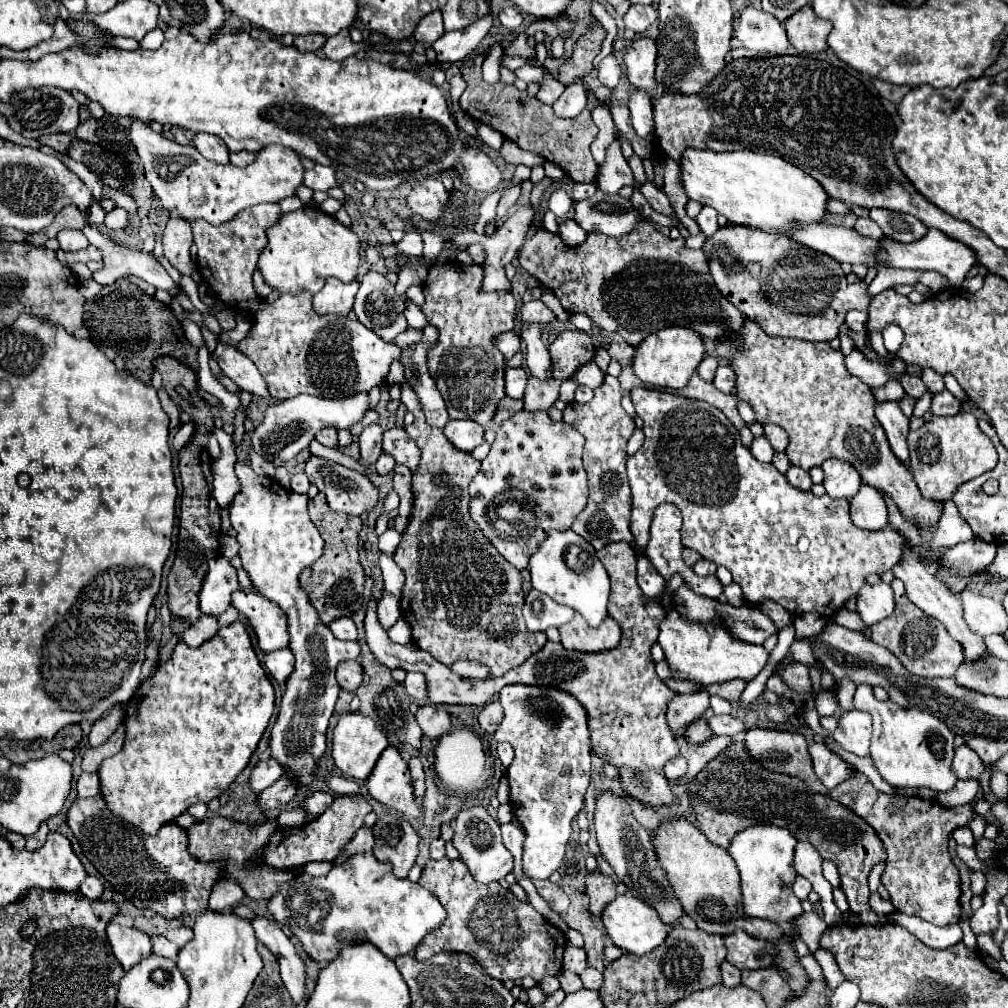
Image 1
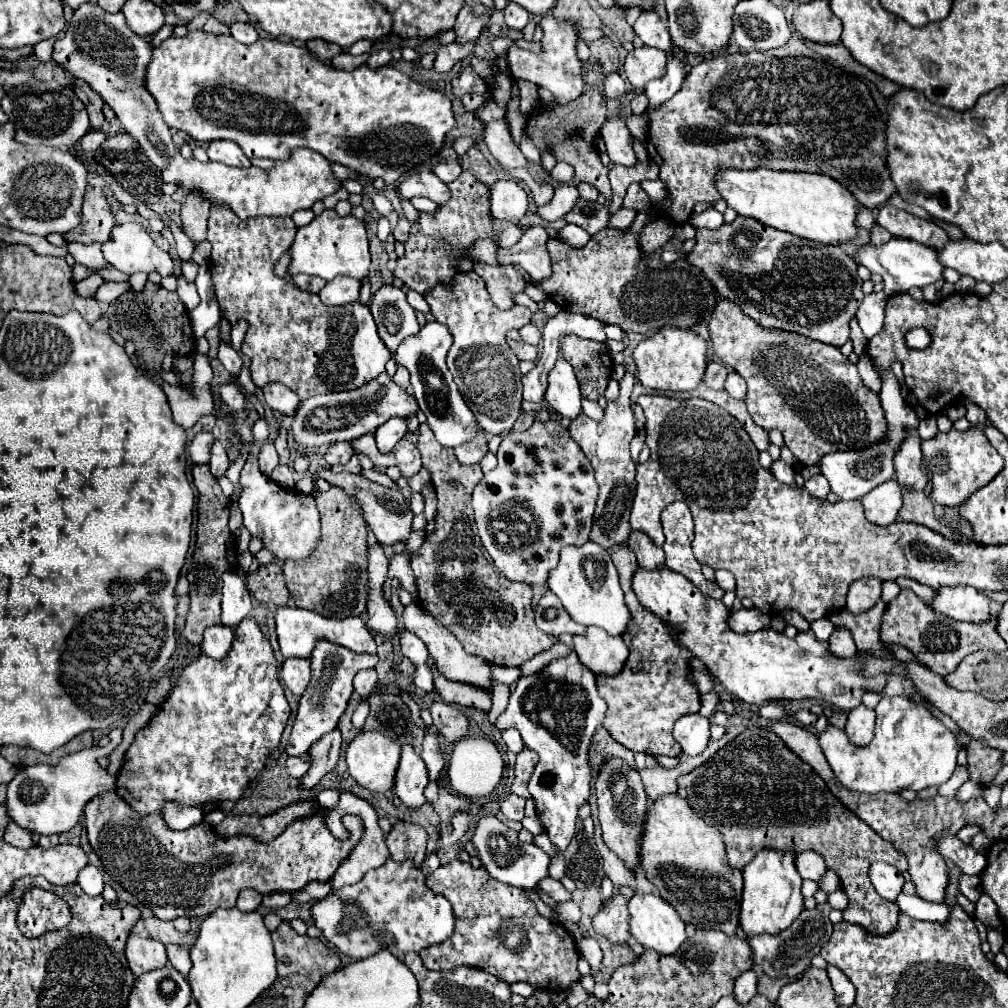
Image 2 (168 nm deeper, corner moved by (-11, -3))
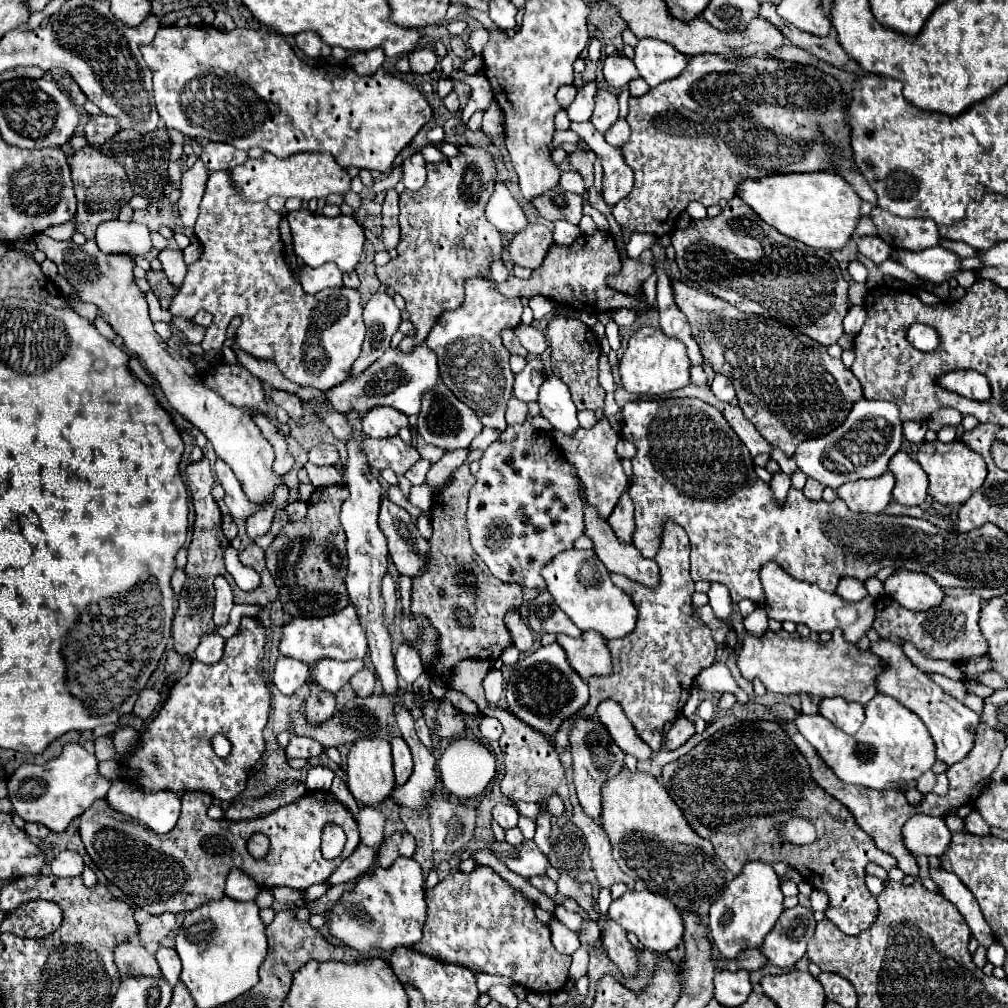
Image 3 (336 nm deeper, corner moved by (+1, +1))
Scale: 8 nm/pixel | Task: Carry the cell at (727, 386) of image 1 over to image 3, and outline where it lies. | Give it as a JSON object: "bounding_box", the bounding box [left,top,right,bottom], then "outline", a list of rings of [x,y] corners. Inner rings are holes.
{"bounding_box":[712,374,736,402],"outline":[[[716,374],[714,382],[712,382],[712,392],[714,392],[714,396],[716,396],[718,400],[722,400],[722,402],[734,402],[734,398],[736,398],[730,380],[724,378],[724,376],[720,376],[720,374]]]}

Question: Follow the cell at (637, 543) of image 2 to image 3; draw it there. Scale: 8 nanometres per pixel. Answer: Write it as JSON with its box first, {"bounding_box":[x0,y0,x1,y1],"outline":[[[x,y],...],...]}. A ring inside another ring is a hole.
{"bounding_box":[608,492,634,542],"outline":[[[624,492],[618,500],[618,504],[614,506],[612,514],[608,516],[608,524],[612,526],[612,530],[616,532],[616,536],[622,542],[632,542],[632,534],[634,534],[634,504],[628,496],[628,492]]]}

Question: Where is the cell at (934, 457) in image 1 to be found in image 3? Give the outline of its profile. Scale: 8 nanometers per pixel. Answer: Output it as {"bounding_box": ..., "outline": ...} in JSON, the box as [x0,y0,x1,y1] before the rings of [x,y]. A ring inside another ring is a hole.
{"bounding_box":[918,440,986,504],"outline":[[[954,440],[950,444],[938,442],[924,442],[918,450],[918,464],[930,478],[930,488],[928,494],[940,502],[940,504],[964,504],[986,480],[986,462],[978,452],[970,450],[968,446],[962,444],[962,440]]]}

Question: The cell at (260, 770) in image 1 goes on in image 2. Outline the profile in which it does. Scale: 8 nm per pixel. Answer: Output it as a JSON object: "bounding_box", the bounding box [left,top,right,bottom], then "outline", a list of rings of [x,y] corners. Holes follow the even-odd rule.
{"bounding_box":[286,756,310,778],"outline":[[[290,756],[286,760],[286,772],[294,778],[302,778],[310,768],[310,762],[308,762],[308,756]]]}

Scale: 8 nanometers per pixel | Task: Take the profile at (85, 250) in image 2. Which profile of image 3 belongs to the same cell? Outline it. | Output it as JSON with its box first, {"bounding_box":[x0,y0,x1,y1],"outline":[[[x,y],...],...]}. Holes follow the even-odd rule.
{"bounding_box":[34,234,286,506],"outline":[[[38,234],[34,236],[34,242],[36,248],[44,252],[46,258],[58,266],[58,272],[70,282],[74,290],[72,296],[76,296],[80,302],[92,302],[98,306],[98,310],[106,316],[114,332],[124,338],[124,346],[130,352],[134,352],[138,360],[144,364],[144,368],[160,382],[168,404],[186,420],[190,420],[200,432],[206,434],[216,454],[234,470],[248,500],[260,506],[268,506],[276,488],[286,486],[284,476],[278,476],[272,470],[274,450],[270,442],[262,436],[260,428],[254,424],[248,410],[236,408],[234,404],[228,404],[214,390],[208,390],[200,382],[196,366],[180,352],[172,350],[156,334],[152,320],[148,316],[148,304],[144,292],[134,282],[132,256],[100,252],[94,240],[88,240],[84,246],[76,246],[74,242],[58,242],[44,234]]]}

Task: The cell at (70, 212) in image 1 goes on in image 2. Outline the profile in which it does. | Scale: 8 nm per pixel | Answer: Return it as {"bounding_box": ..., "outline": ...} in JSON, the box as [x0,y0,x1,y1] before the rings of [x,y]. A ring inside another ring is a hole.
{"bounding_box":[63,188,114,243],"outline":[[[88,188],[82,206],[82,225],[63,236],[68,243],[106,242],[112,228],[114,228],[114,216],[104,198],[104,192],[100,188]]]}

